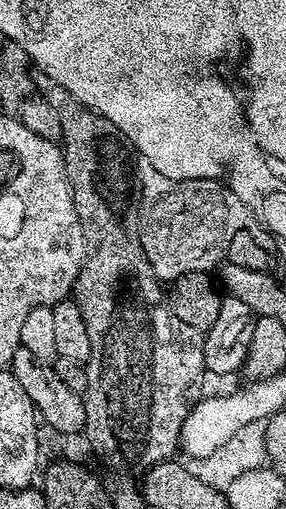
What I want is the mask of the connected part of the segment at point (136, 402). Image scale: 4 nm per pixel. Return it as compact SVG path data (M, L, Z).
M38 74L35 87L40 98L55 109L55 117L59 117L59 126L63 128L65 172L75 213L81 218L85 230L85 263L71 292L71 298L79 305L79 313L83 313L83 322L87 324L87 337L91 337L91 357L84 364L87 385L83 392L83 435L89 438L94 453L111 470L144 473L178 454L183 421L187 421L191 409L203 398L206 390L205 337L202 332L191 329L191 325L183 325L183 321L175 317L166 292L153 275L141 248L140 238L129 232L121 216L125 211L124 205L112 199L112 195L129 195L132 191L134 194L139 183L129 140L115 125L111 125L111 121L78 103L67 89L60 87L48 75Z

